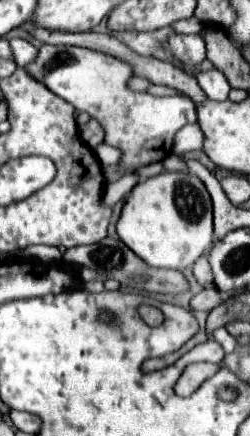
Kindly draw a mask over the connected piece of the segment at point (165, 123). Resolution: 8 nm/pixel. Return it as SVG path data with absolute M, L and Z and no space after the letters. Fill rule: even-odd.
M45 44L25 69L35 80L47 84L53 94L73 104L77 112L87 112L91 118L101 122L105 128L105 142L123 152L121 164L125 172L167 158L171 154L175 134L183 126L197 122L197 110L189 98L131 92L127 84L121 84L121 70L131 70L127 62L101 52L77 46Z

